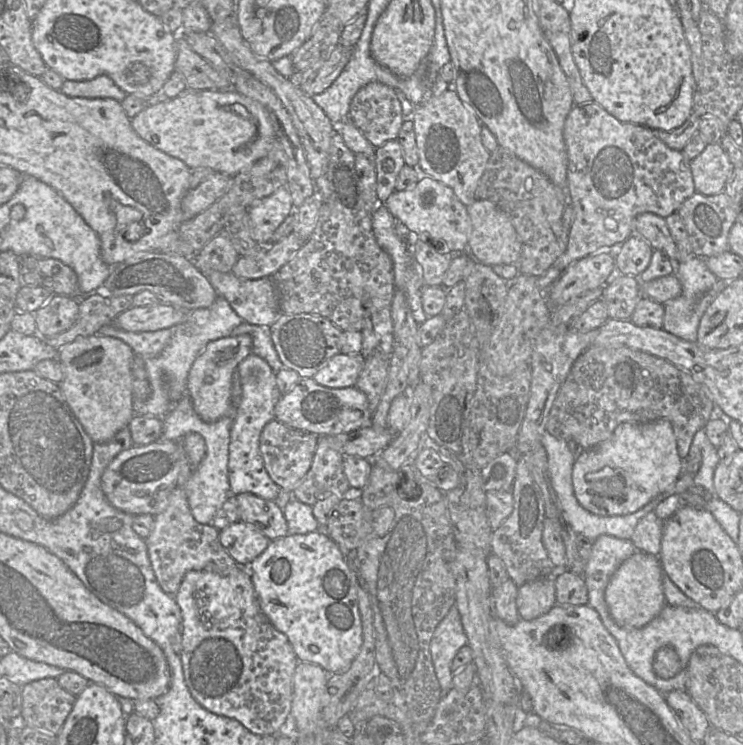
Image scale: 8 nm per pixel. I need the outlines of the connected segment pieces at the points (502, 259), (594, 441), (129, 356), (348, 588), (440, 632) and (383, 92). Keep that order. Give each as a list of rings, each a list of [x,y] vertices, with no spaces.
[[[477,199],[466,207],[468,207],[472,224],[472,232],[468,241],[468,253],[476,261],[489,266],[498,264],[518,265],[521,257],[521,243],[509,216],[489,200]]]
[[[589,347],[574,362],[562,384],[546,430],[565,441],[573,439],[587,450],[609,439],[621,423],[665,419],[672,424],[677,451],[683,460],[695,433],[717,411],[704,387],[667,360],[627,347]]]
[[[94,334],[59,349],[63,379],[60,388],[74,415],[94,443],[110,441],[134,417],[132,362],[134,352],[120,339]]]
[[[324,528],[307,534],[289,534],[285,537],[271,541],[266,550],[247,568],[249,568],[249,573],[262,612],[278,631],[286,635],[299,661],[316,664],[322,667],[330,675],[343,672],[350,667],[359,654],[363,643],[358,596],[355,581],[353,580],[349,565],[347,564],[347,558],[344,556],[336,542],[324,532]]]
[[[452,605],[446,616],[436,626],[431,641],[430,654],[442,696],[452,687],[451,663],[457,652],[467,645],[459,610]]]
[[[380,82],[366,84],[352,99],[349,119],[375,149],[387,141],[396,140],[404,122],[401,102],[397,97],[396,90]]]

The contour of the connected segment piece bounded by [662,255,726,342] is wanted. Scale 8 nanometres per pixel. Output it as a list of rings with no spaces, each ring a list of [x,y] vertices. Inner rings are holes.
[[[694,255],[689,260],[676,263],[675,273],[682,285],[680,296],[664,303],[663,329],[689,342],[697,341],[700,320],[711,302],[719,295],[726,282],[720,281],[707,267],[706,260]]]

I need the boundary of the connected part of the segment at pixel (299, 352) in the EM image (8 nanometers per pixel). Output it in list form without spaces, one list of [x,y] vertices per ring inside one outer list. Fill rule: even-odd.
[[[281,313],[270,326],[270,333],[283,367],[296,371],[300,378],[314,377],[333,356],[340,354],[340,337],[343,331],[319,315]]]

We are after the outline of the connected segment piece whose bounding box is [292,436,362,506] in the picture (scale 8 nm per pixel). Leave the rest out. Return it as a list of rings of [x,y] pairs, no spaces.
[[[320,437],[310,470],[292,492],[294,498],[310,506],[331,493],[343,499],[361,498],[362,490],[352,488],[344,473],[344,455],[329,446],[329,437]]]

